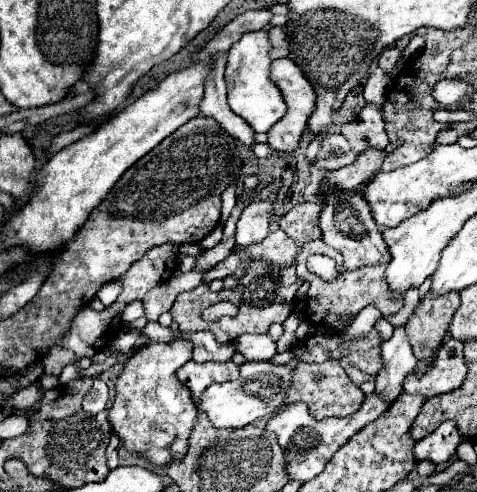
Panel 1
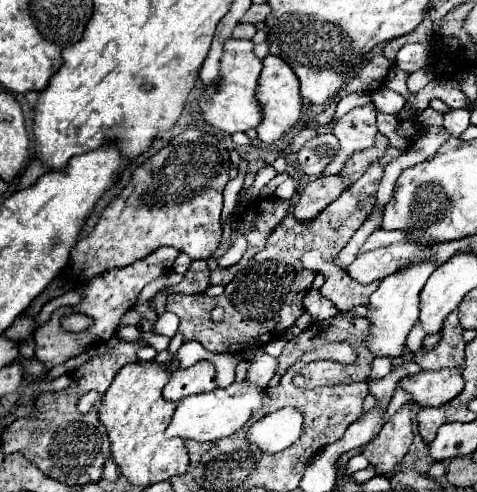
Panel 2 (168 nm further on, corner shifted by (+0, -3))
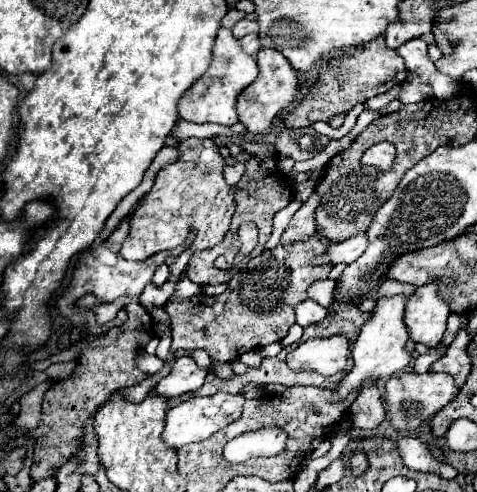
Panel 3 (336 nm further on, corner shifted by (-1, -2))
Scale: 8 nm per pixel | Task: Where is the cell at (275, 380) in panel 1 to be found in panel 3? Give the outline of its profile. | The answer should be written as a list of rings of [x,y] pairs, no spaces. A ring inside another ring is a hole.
[[[217,392],[213,396],[191,396],[189,400],[173,406],[167,410],[167,420],[165,420],[165,430],[163,430],[163,440],[165,444],[171,444],[171,448],[181,448],[191,442],[201,442],[225,428],[227,424],[235,422],[241,418],[241,410],[245,404],[243,394],[227,394],[227,392]]]

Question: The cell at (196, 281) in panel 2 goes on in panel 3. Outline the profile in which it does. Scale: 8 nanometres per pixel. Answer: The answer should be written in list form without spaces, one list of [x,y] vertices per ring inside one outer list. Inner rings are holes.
[[[183,270],[183,272],[181,272],[181,276],[179,276],[179,280],[177,280],[177,282],[165,282],[163,286],[149,284],[149,288],[145,288],[145,292],[141,294],[141,300],[139,300],[139,302],[141,302],[141,306],[143,306],[147,312],[151,312],[153,308],[163,306],[163,304],[173,296],[173,292],[175,292],[177,284],[179,284],[183,278],[187,278],[187,270]]]

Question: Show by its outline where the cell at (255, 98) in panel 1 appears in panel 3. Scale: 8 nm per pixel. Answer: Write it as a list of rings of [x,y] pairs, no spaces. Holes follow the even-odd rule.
[[[219,28],[217,38],[215,38],[211,66],[189,88],[189,92],[185,92],[183,100],[179,100],[179,116],[183,120],[195,122],[195,124],[213,122],[213,124],[233,126],[235,122],[239,122],[239,116],[237,116],[237,110],[235,110],[237,96],[257,78],[257,74],[259,74],[257,60],[253,56],[249,56],[249,54],[243,52],[239,40],[231,34],[229,28]]]

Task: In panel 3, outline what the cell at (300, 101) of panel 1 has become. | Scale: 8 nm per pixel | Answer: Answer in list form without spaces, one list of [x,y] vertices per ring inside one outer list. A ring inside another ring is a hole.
[[[261,48],[257,54],[257,64],[259,64],[257,80],[249,88],[245,88],[245,92],[241,92],[241,96],[237,98],[239,122],[243,122],[245,128],[253,134],[265,132],[273,124],[275,116],[291,106],[291,102],[295,100],[295,94],[297,94],[297,78],[295,78],[297,72],[289,64],[289,60],[285,60],[285,56],[281,56],[281,52]]]

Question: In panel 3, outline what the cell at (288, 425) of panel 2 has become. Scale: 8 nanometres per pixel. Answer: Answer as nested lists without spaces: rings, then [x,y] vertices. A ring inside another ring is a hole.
[[[279,426],[271,428],[261,428],[261,430],[251,430],[245,432],[237,438],[233,438],[225,446],[225,460],[229,462],[245,462],[249,458],[269,458],[277,456],[279,452],[285,450],[287,444],[287,432]]]

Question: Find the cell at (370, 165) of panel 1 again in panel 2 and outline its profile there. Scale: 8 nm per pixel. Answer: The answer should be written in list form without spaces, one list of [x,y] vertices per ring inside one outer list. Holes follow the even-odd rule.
[[[340,175],[318,177],[304,187],[304,191],[300,193],[300,201],[294,207],[292,215],[296,217],[296,221],[312,221],[332,201],[336,201],[342,191],[344,191],[344,181]]]

